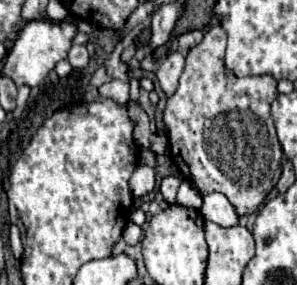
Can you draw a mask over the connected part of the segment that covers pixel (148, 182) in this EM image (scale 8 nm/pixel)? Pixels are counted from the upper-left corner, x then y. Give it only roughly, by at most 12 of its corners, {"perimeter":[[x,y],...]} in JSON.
{"perimeter":[[138,166],[130,190],[139,198],[154,190],[154,170]]}

